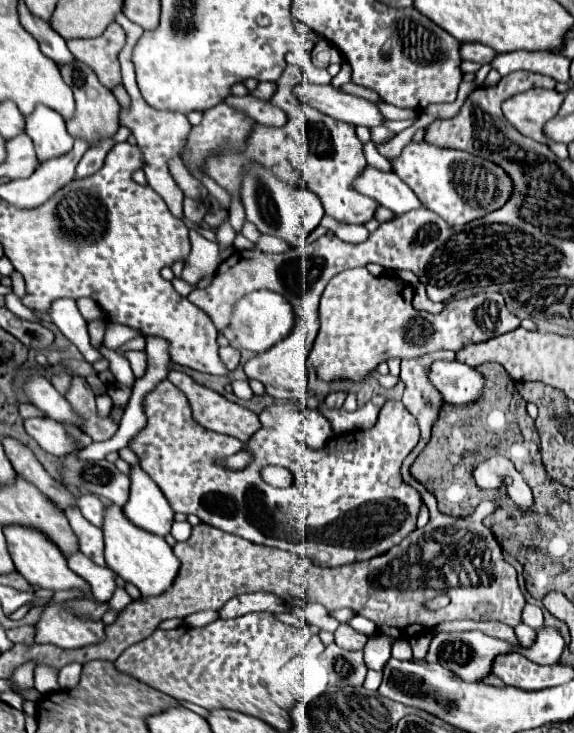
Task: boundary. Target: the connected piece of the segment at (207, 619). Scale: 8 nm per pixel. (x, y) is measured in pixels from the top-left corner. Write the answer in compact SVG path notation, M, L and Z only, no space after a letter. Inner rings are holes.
M200 611L200 613L194 613L188 619L184 619L184 623L190 627L204 627L216 619L218 619L218 613L214 613L214 611Z

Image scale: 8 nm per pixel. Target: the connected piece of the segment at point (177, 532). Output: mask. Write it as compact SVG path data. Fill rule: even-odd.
M186 521L172 525L172 537L174 537L176 541L186 541L186 539L190 537L190 533L192 533L192 527L190 527Z

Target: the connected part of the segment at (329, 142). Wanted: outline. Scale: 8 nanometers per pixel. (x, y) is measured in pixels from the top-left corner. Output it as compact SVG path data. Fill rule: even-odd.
M288 65L278 81L278 89L272 97L272 103L286 111L288 123L284 127L266 129L262 125L256 125L250 135L248 147L240 159L236 153L234 153L234 157L232 157L232 153L214 157L214 159L210 157L206 163L206 171L222 189L232 193L232 197L240 199L240 187L242 187L240 177L244 173L244 165L260 163L266 169L270 169L272 173L276 173L276 177L280 177L280 179L286 179L286 181L298 179L296 185L300 185L306 191L316 193L324 207L324 213L328 215L328 187L338 187L338 179L342 179L342 177L358 177L360 169L366 167L366 159L362 153L362 143L356 137L354 125L336 121L336 119L312 109L310 105L296 101L296 93L292 93L292 85L300 83L302 79L304 79L304 75L300 73L300 67Z

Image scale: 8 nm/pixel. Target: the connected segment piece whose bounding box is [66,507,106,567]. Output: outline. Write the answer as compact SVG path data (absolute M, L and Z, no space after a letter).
M68 509L66 513L68 521L70 521L70 527L72 531L76 533L78 537L78 545L80 545L80 551L84 555L88 555L96 565L100 567L106 567L106 561L104 561L104 541L102 541L102 529L88 523L82 513L76 509Z

